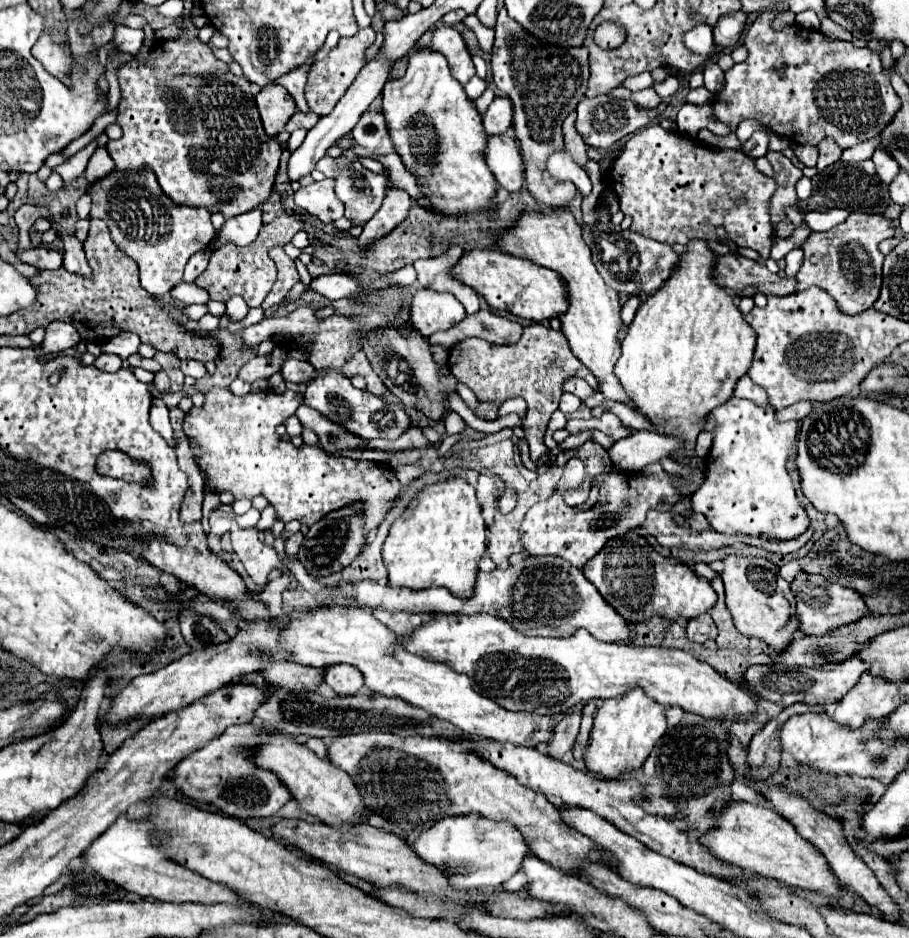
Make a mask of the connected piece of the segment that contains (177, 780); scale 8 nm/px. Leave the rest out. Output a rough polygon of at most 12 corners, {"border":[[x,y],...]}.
{"border":[[230,726],[184,758],[170,782],[184,798],[240,822],[292,798],[256,768],[254,726]]}

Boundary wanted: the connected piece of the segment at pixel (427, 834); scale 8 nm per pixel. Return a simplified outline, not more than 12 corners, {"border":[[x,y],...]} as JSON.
{"border":[[438,820],[412,852],[452,886],[500,888],[530,854],[510,822]]}

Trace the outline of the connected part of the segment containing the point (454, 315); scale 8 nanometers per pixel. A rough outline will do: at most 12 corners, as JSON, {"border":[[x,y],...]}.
{"border":[[416,290],[410,326],[424,338],[450,330],[466,310],[454,294]]}

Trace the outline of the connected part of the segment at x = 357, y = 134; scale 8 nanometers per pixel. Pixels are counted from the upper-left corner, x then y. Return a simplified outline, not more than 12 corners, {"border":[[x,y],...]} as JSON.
{"border":[[380,108],[362,114],[354,142],[372,154],[392,154]]}

